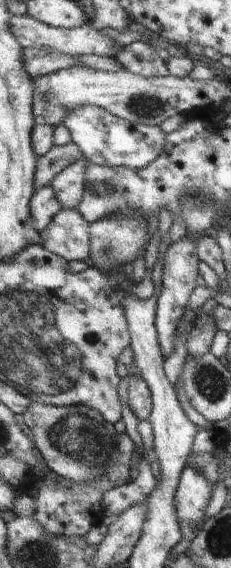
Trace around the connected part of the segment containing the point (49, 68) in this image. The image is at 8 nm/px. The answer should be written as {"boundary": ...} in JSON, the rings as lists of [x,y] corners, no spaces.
{"boundary":[[[25,49],[23,65],[25,65],[25,73],[31,79],[33,77],[45,77],[47,73],[53,73],[53,71],[59,71],[59,69],[79,67],[75,57],[55,53],[55,51],[49,51],[49,49]]]}

